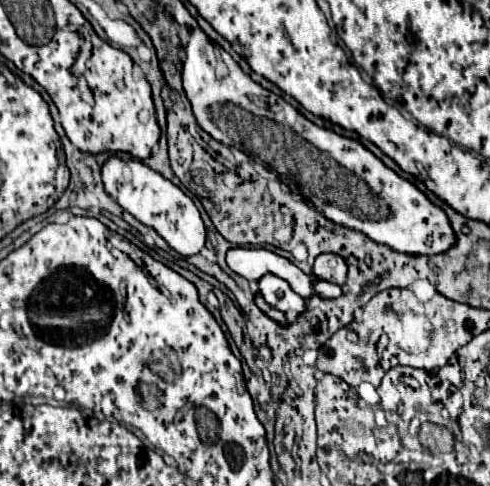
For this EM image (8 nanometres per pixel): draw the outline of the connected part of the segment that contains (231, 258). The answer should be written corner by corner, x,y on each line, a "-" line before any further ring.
230,248
226,252
226,264
240,276
244,276
250,282
260,280
264,274
272,272
280,278
284,278
292,290
296,294
300,294
302,298
310,298
312,296
312,282
310,278
296,268
290,260
264,250
264,248

